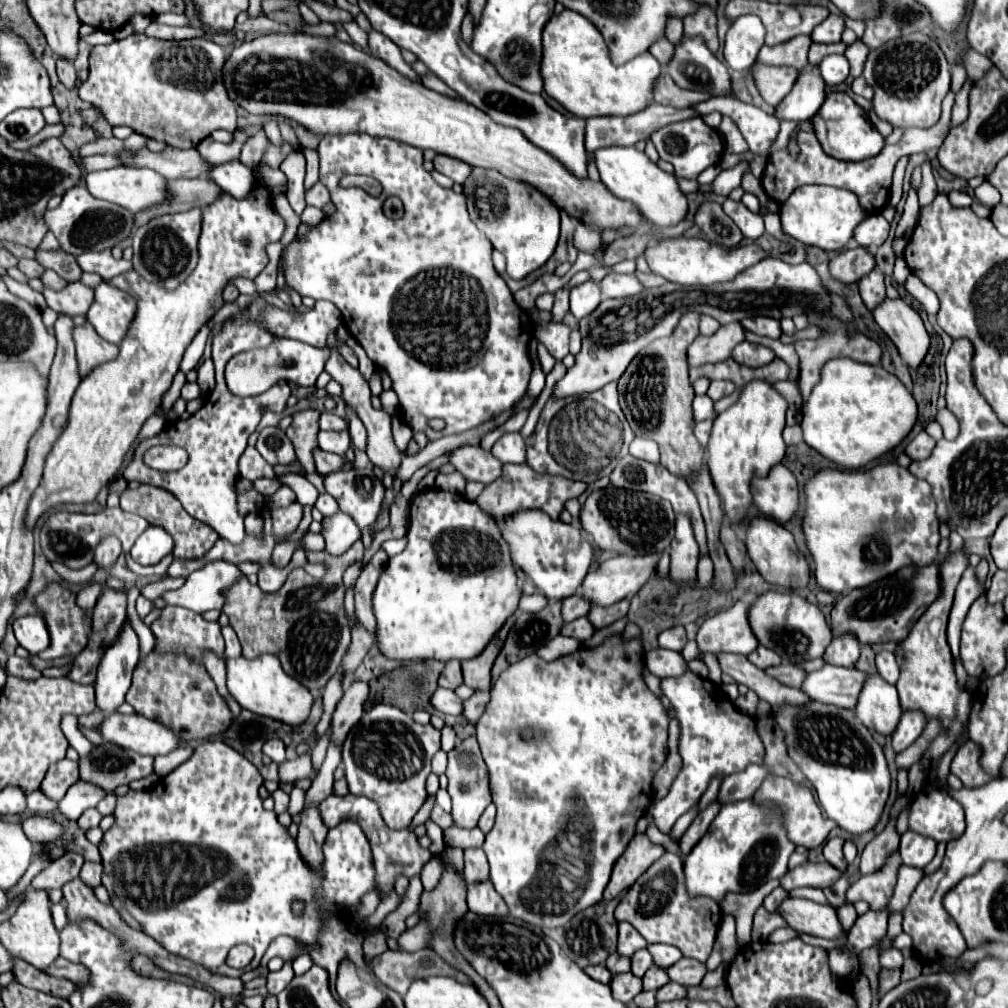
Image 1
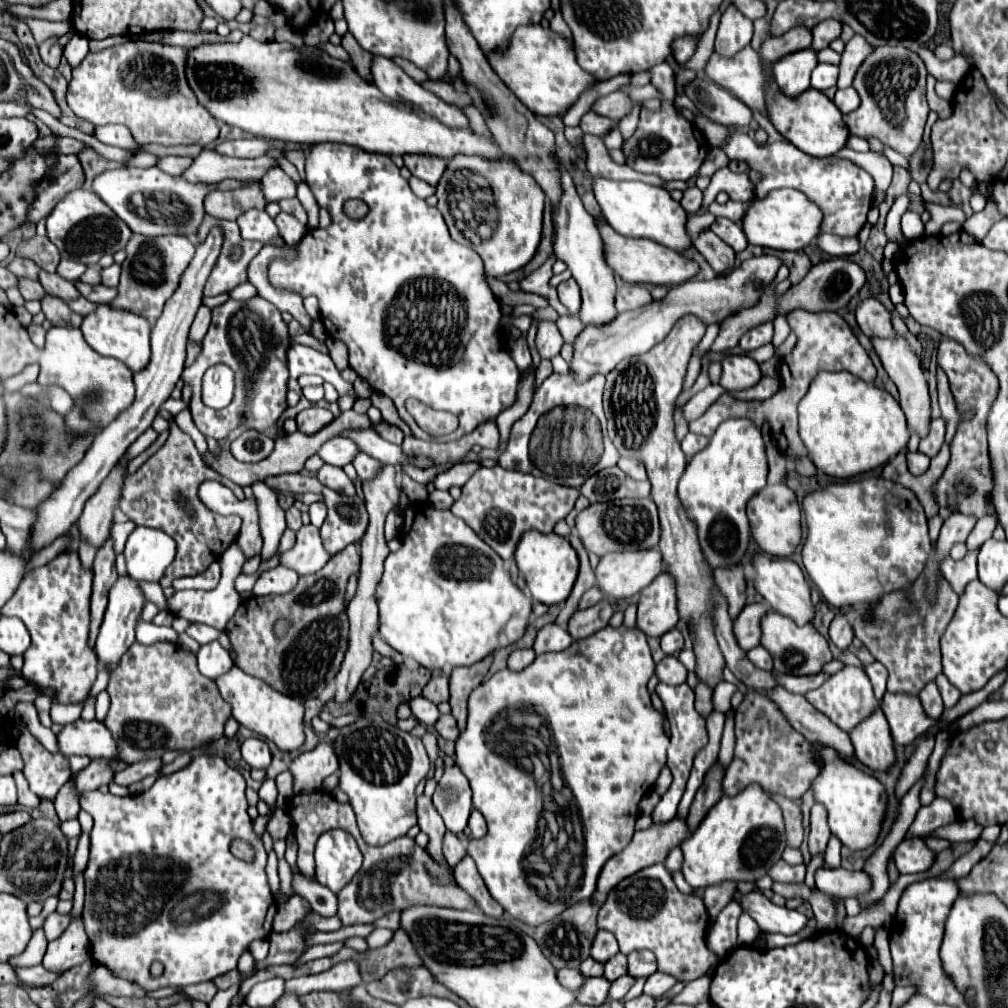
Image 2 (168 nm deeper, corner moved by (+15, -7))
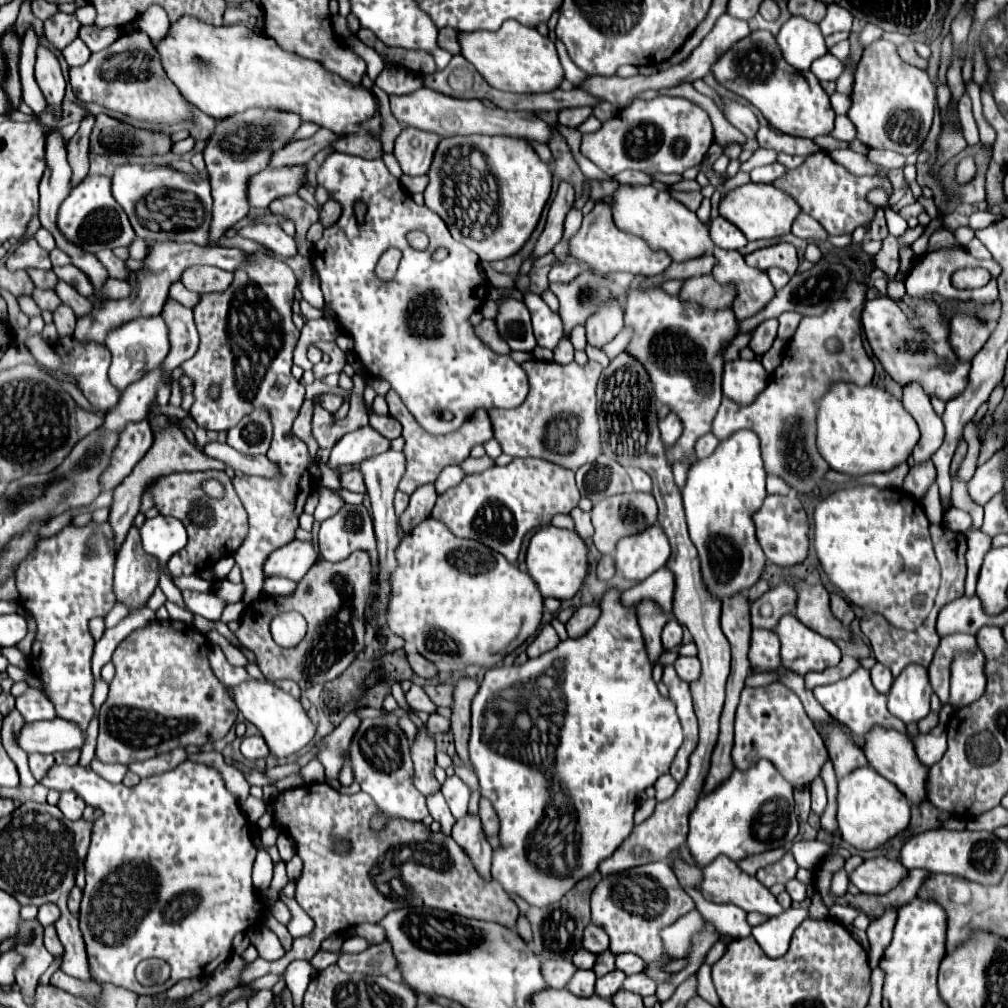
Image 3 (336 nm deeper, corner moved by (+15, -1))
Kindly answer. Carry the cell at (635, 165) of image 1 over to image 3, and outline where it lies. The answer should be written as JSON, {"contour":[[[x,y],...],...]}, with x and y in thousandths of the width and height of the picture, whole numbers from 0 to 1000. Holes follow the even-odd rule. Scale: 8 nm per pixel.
{"contour":[[[616,184],[608,191],[608,215],[612,225],[640,237],[640,241],[644,241],[644,245],[648,247],[660,249],[670,261],[695,255],[699,251],[705,251],[709,245],[703,235],[703,227],[691,217],[691,213],[670,199],[662,189],[652,189],[648,184]]]}

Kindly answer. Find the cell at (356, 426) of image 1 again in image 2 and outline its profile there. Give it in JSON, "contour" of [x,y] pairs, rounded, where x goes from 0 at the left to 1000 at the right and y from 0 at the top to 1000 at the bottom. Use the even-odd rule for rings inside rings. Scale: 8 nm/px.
{"contour":[[[356,449],[356,451],[350,455],[350,463],[354,465],[356,475],[362,477],[362,475],[368,475],[368,473],[374,469],[374,465],[378,463],[378,459],[374,459],[370,453],[366,453],[366,451],[362,451],[362,449]]]}

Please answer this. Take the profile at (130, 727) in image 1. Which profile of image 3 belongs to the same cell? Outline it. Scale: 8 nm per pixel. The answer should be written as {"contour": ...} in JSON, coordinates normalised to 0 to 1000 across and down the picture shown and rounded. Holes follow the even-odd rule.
{"contour":[[[59,711],[51,715],[25,717],[17,729],[17,739],[27,747],[64,747],[80,741],[82,735],[84,725]]]}

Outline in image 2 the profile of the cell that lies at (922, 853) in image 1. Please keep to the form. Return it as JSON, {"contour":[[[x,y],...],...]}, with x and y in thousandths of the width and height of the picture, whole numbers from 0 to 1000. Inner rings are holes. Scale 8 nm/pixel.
{"contour":[[[898,832],[890,838],[886,854],[892,866],[912,866],[924,860],[926,846],[920,842],[916,832]]]}

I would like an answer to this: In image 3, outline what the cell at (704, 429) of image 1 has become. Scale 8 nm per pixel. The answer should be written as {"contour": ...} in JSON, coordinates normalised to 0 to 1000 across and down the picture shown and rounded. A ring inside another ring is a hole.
{"contour":[[[707,430],[697,432],[697,434],[691,438],[691,441],[689,441],[689,445],[691,445],[691,453],[693,453],[693,455],[703,453],[703,451],[711,445],[711,439],[713,439],[713,436],[709,436]]]}

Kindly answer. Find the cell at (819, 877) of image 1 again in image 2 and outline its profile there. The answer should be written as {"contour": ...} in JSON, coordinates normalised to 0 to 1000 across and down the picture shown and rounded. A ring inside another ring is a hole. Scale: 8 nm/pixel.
{"contour":[[[813,860],[809,864],[809,880],[828,890],[846,890],[850,886],[858,886],[858,882],[864,880],[864,874],[856,864]]]}

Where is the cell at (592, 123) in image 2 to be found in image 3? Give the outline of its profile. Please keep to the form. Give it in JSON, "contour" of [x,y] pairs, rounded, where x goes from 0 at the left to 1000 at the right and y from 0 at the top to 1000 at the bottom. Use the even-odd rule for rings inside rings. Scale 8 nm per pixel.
{"contour":[[[566,106],[566,108],[555,110],[553,118],[555,118],[555,122],[559,122],[563,126],[574,126],[586,112],[588,112],[586,106]]]}

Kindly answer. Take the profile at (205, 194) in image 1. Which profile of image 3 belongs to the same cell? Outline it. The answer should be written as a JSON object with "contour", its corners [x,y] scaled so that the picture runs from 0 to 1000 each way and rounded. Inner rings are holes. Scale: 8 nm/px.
{"contour":[[[271,166],[255,172],[247,182],[247,201],[249,205],[267,205],[275,195],[295,191],[303,182],[305,166]]]}

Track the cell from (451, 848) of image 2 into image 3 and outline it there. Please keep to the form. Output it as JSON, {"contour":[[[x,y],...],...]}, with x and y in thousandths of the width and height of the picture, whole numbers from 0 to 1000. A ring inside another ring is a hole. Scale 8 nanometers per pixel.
{"contour":[[[434,785],[434,787],[430,787],[430,789],[424,791],[424,801],[426,801],[428,811],[438,816],[438,820],[439,820],[438,824],[439,824],[441,828],[445,828],[451,813],[449,813],[449,809],[447,809],[447,805],[445,805],[439,789],[438,789],[438,785]]]}

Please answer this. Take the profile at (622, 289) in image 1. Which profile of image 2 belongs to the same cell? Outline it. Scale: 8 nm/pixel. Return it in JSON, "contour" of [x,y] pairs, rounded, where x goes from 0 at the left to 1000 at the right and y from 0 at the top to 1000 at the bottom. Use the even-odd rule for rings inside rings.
{"contour":[[[616,283],[612,285],[612,291],[610,291],[610,305],[614,311],[618,309],[626,309],[626,307],[632,307],[636,303],[642,303],[646,299],[646,293],[644,293],[644,287],[640,283]]]}

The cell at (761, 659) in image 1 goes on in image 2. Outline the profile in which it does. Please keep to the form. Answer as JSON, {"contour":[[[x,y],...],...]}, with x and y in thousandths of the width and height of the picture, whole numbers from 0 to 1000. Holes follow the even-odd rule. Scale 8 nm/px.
{"contour":[[[749,642],[749,644],[741,646],[741,650],[743,650],[743,656],[747,656],[747,660],[751,660],[751,664],[757,664],[757,666],[765,666],[767,664],[765,650],[759,648],[759,644]]]}

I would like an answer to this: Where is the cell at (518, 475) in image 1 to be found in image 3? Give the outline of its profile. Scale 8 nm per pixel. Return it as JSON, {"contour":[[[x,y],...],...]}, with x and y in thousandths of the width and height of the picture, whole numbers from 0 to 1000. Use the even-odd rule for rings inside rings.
{"contour":[[[509,455],[501,463],[485,463],[479,469],[463,471],[455,481],[434,493],[428,513],[438,515],[459,535],[471,535],[511,559],[523,527],[541,523],[553,509],[564,509],[574,499],[570,469],[541,455]]]}

